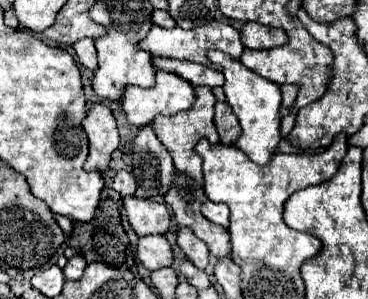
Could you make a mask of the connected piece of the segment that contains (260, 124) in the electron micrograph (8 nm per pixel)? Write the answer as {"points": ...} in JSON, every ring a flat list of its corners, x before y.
{"points":[[208,51,208,59,222,67,224,73,224,93,226,101,230,103,232,111,236,113,240,121,240,139,236,141,236,147,242,149,254,163,266,165,270,163,272,155,276,155,278,143,280,143,280,105,282,105,282,93,280,87,248,69,238,59,232,59,220,51]]}

